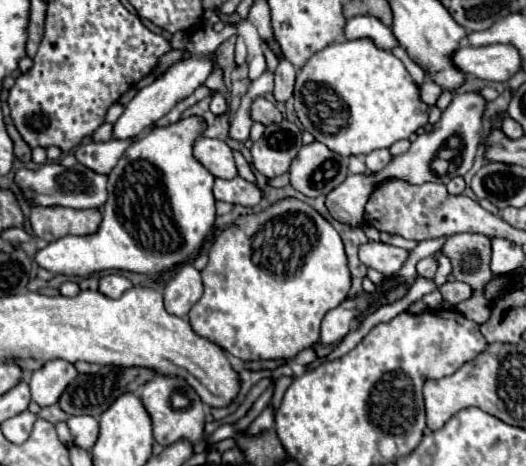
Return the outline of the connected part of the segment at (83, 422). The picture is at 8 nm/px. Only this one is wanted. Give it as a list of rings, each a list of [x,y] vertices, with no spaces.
[[[69,416],[67,424],[73,444],[83,450],[91,450],[99,436],[99,422],[93,416]]]

